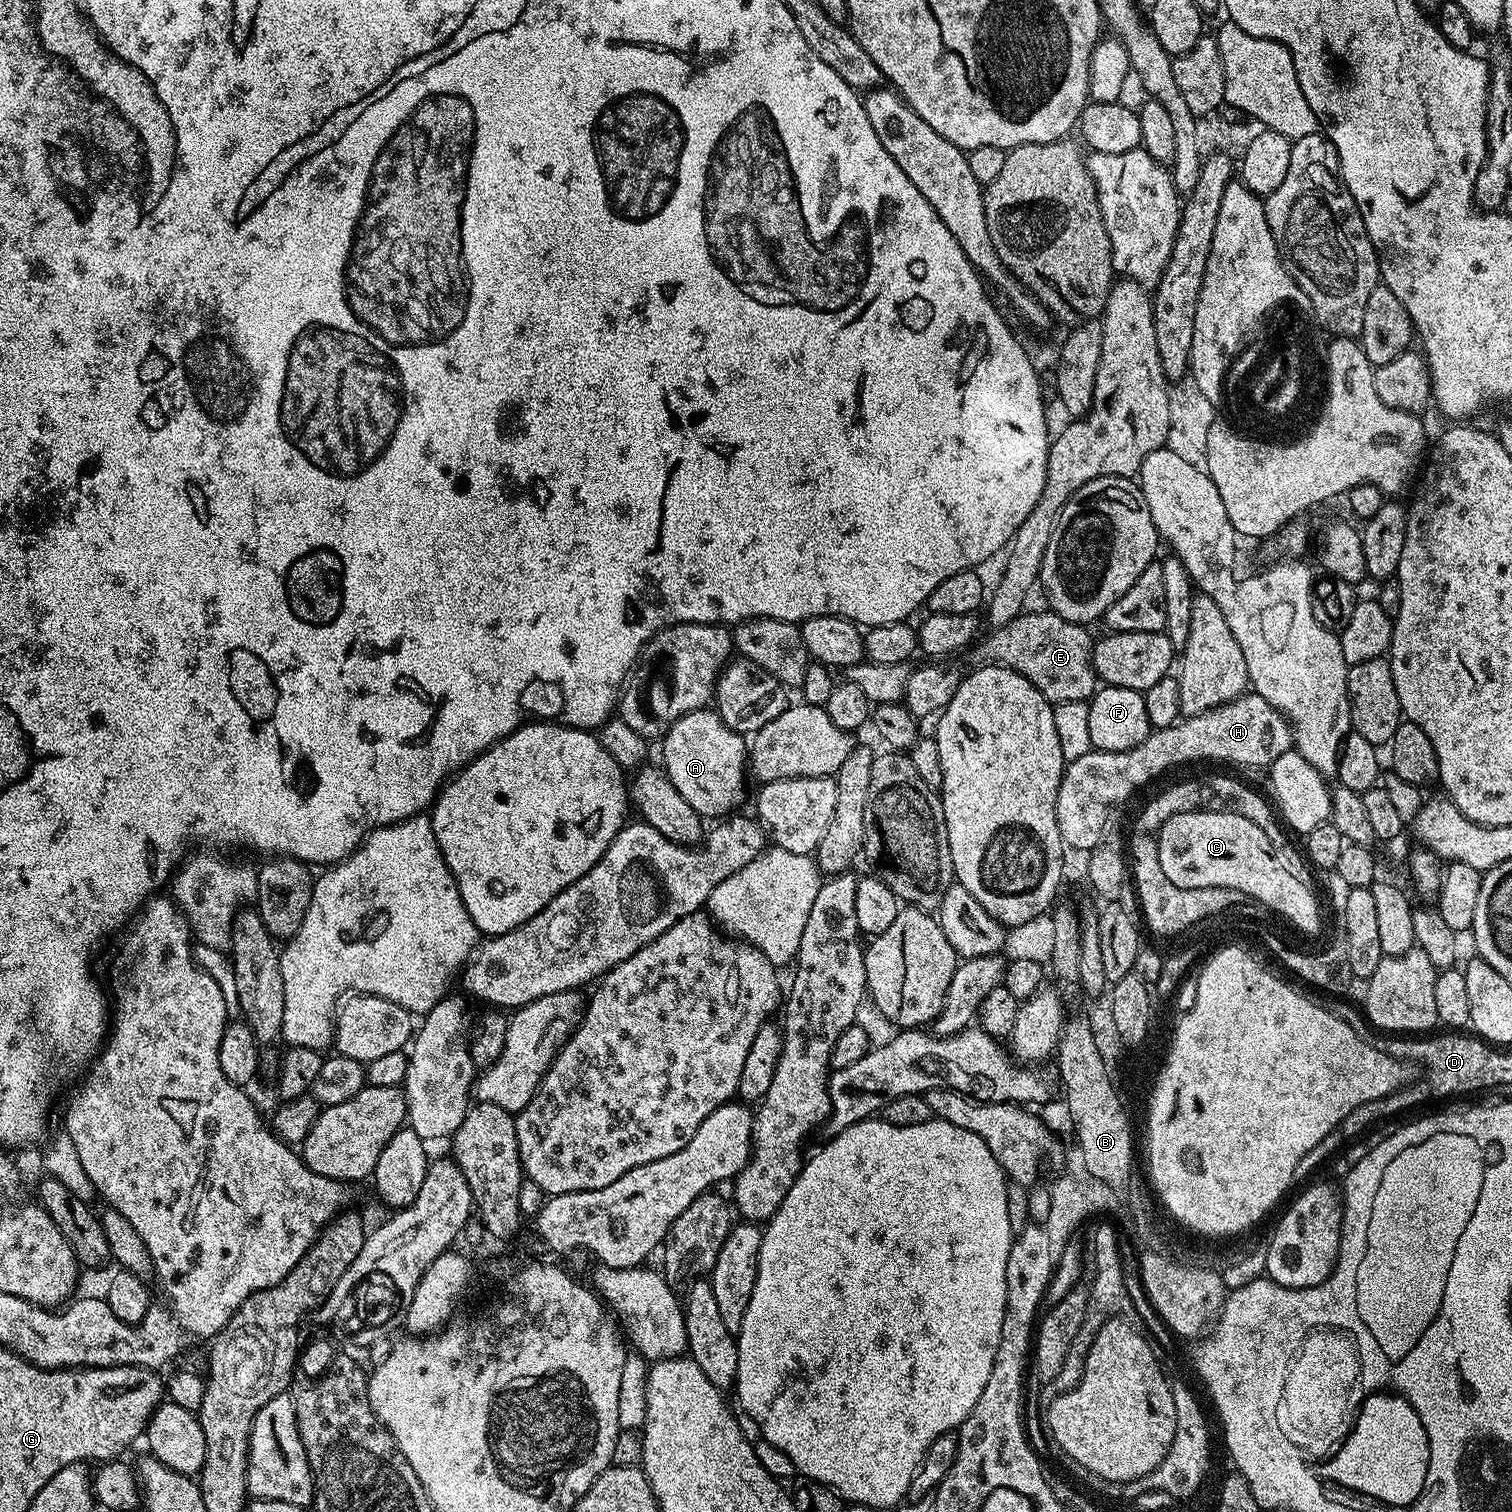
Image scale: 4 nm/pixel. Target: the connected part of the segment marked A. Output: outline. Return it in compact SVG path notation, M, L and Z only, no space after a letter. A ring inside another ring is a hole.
M705 706L678 718L663 736L663 744L664 775L701 818L724 818L739 809L744 800L744 772L746 776L750 768L749 745L741 733L722 722L719 712Z

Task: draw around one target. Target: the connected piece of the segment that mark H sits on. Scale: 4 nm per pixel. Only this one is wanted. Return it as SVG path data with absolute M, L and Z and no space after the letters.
M1251 690L1217 708L1197 716L1181 719L1168 728L1158 728L1141 744L1121 752L1091 751L1064 765L1058 786L1056 817L1065 845L1088 854L1109 827L1108 815L1115 804L1128 800L1155 776L1175 764L1192 764L1195 760L1221 760L1224 764L1241 764L1244 768L1267 769L1278 754L1293 747L1292 725L1266 698Z

